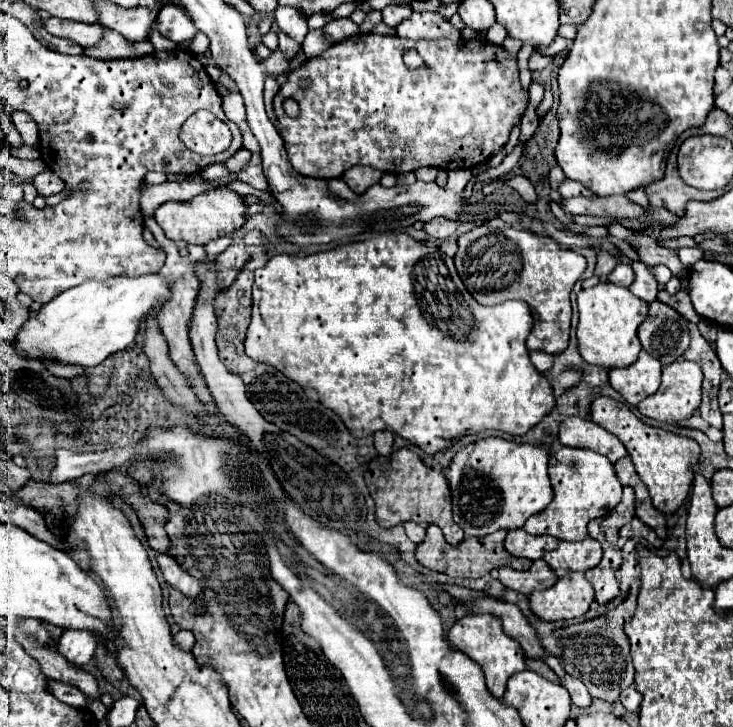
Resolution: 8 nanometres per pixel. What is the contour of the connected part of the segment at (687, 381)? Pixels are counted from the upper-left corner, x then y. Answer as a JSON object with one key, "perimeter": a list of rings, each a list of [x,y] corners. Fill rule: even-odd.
{"perimeter":[[[685,358],[675,360],[675,364],[669,364],[663,368],[663,382],[659,386],[659,390],[653,396],[647,396],[643,402],[637,404],[639,412],[647,418],[659,420],[659,422],[681,422],[693,416],[693,412],[699,408],[701,404],[701,368],[699,364],[687,362]]]}

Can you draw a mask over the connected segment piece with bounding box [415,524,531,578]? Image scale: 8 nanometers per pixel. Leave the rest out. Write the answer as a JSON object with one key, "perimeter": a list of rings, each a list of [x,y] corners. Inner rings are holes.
{"perimeter":[[[431,524],[431,526],[427,526],[425,540],[415,550],[415,558],[425,568],[435,570],[435,572],[443,572],[443,574],[447,574],[451,578],[481,578],[481,576],[489,574],[493,568],[501,568],[501,566],[513,566],[515,570],[527,570],[527,568],[531,568],[531,560],[513,558],[511,554],[505,552],[505,548],[503,548],[505,534],[507,534],[505,530],[497,530],[497,532],[489,534],[489,536],[483,536],[483,538],[465,538],[459,546],[449,546],[445,542],[445,538],[443,538],[441,528],[435,528]]]}

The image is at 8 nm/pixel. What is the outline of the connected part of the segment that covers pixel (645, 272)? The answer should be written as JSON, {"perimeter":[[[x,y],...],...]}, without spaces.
{"perimeter":[[[633,262],[631,266],[633,266],[633,270],[635,270],[635,280],[633,280],[633,284],[629,286],[629,290],[631,290],[637,298],[641,298],[641,300],[645,300],[645,302],[657,300],[657,280],[655,280],[655,276],[653,276],[653,268],[647,266],[647,264],[643,264],[643,262]]]}

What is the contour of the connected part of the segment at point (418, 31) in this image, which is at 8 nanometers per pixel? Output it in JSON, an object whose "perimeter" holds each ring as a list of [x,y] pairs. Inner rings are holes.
{"perimeter":[[[413,12],[395,30],[401,38],[411,38],[411,40],[421,40],[421,38],[425,38],[425,40],[437,40],[437,38],[459,40],[459,36],[461,36],[461,32],[439,12]]]}

